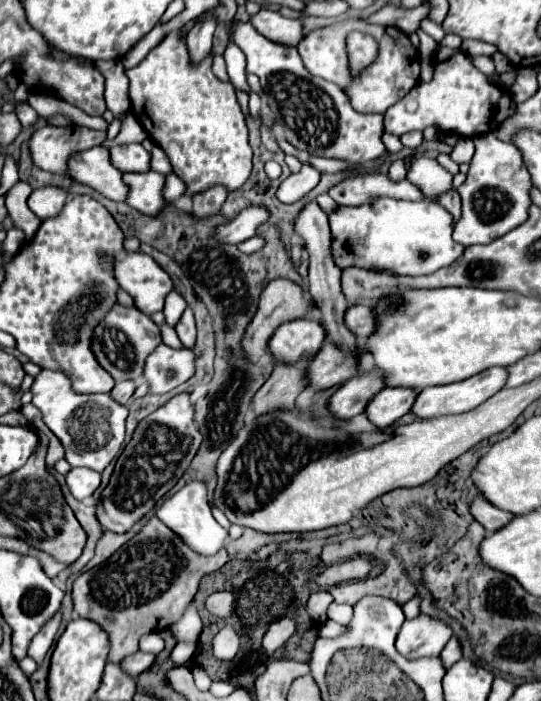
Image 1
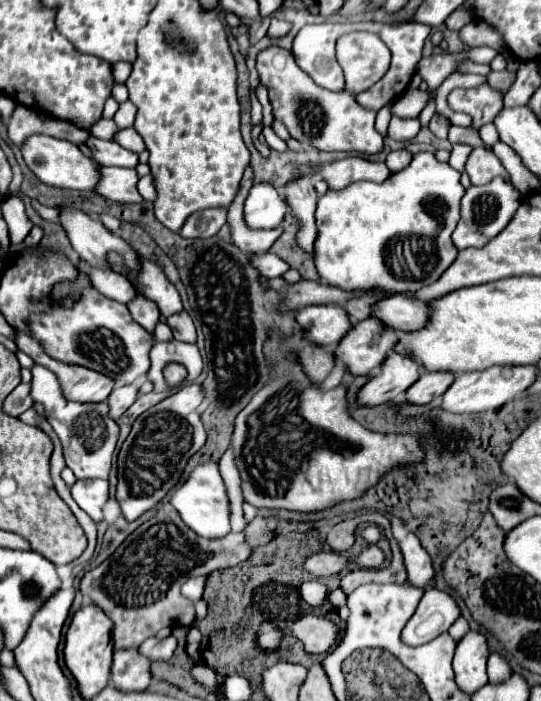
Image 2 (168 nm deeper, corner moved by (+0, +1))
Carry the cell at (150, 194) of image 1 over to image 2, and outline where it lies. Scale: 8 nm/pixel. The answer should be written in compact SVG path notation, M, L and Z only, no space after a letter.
M102 166L100 172L102 172L102 178L96 188L98 194L106 196L108 200L124 202L124 204L144 202L144 198L140 196L140 192L136 188L140 176L134 168L106 168L106 166Z

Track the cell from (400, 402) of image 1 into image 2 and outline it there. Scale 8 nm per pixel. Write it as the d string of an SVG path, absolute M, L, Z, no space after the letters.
M420 372L418 382L414 382L406 392L408 404L428 404L438 398L452 384L454 376L450 372Z

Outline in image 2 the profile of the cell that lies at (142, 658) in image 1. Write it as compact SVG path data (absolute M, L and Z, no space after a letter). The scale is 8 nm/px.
M168 636L168 638L148 638L138 648L138 652L142 652L142 656L146 656L150 662L170 660L174 650L176 650L176 638L174 636Z

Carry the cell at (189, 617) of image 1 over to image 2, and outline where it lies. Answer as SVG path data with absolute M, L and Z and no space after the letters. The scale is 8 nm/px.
M190 578L184 586L182 586L182 594L190 600L190 602L198 602L202 598L202 590L204 590L204 580L206 578Z

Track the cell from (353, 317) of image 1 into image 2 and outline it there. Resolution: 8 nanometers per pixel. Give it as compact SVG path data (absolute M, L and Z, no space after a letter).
M390 296L374 304L370 316L386 324L388 328L394 328L396 332L418 330L426 324L428 304L410 300L406 296Z

